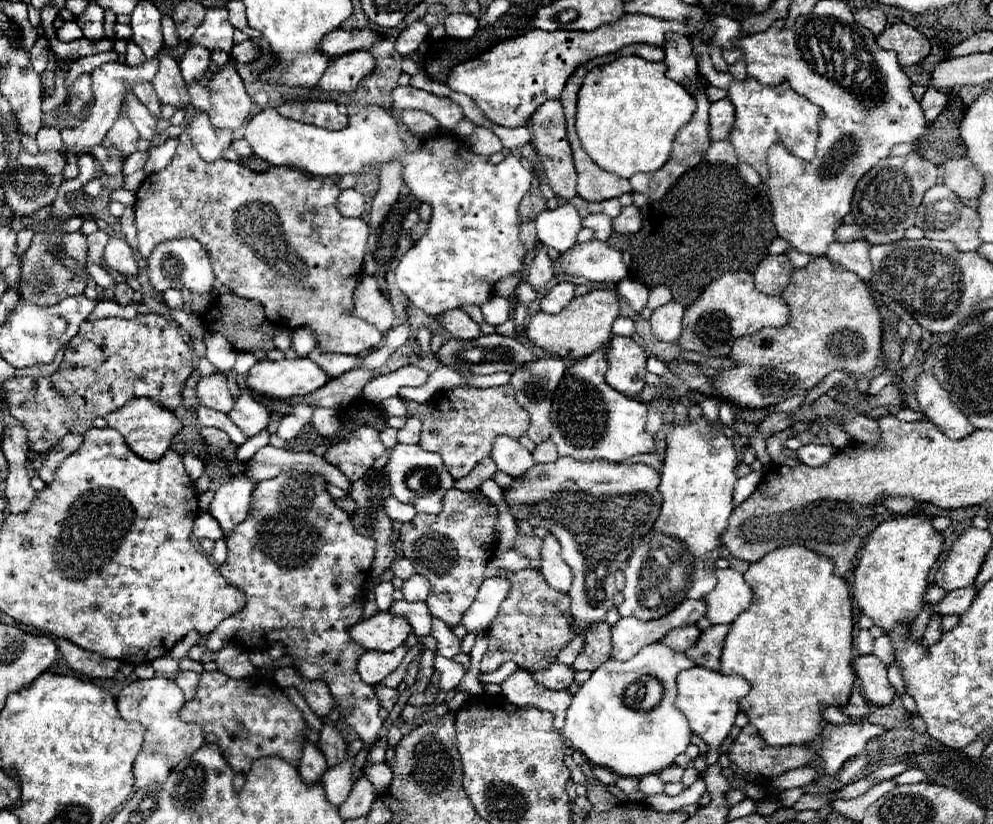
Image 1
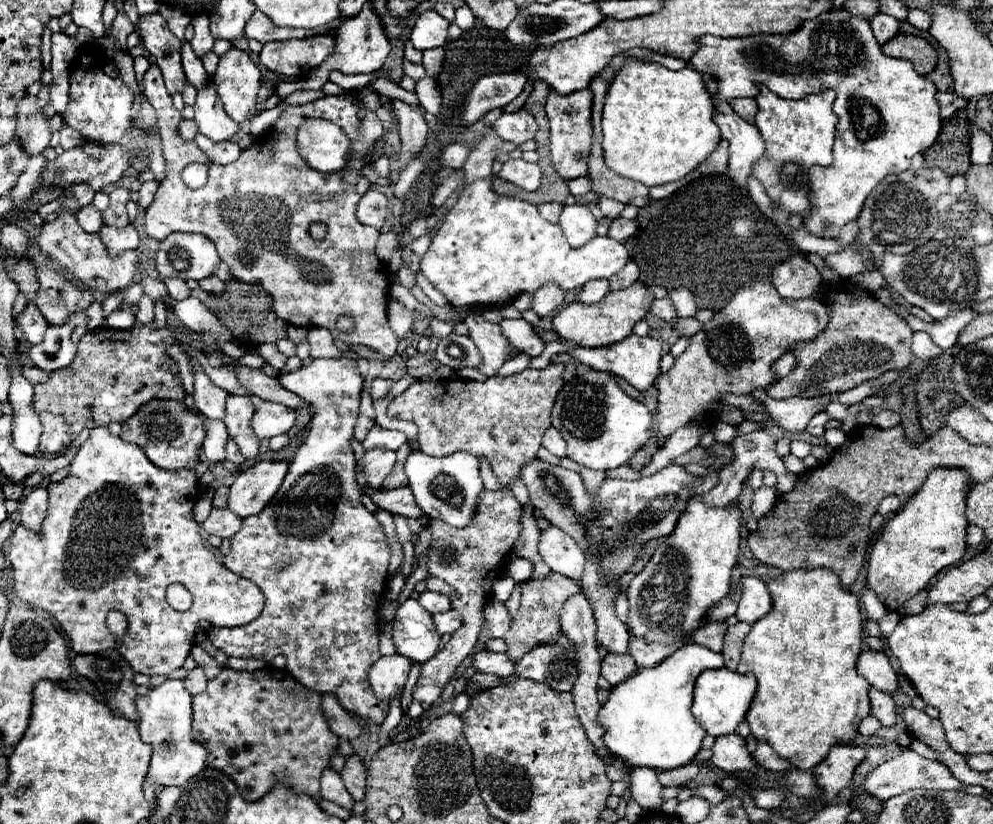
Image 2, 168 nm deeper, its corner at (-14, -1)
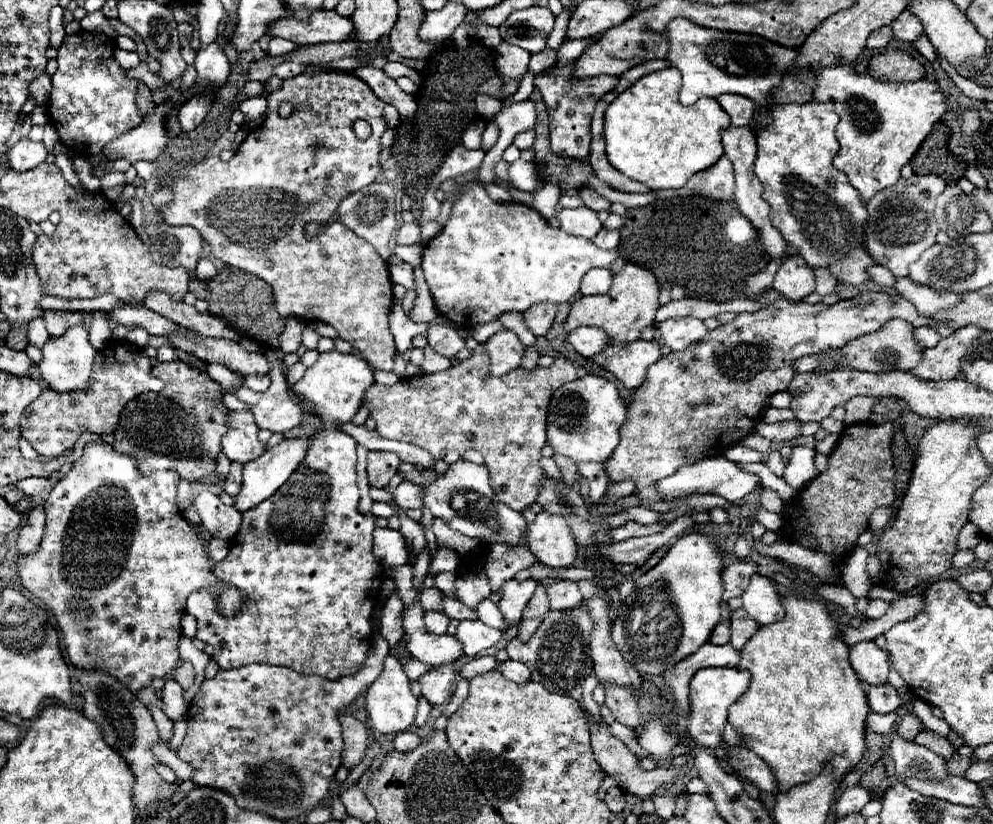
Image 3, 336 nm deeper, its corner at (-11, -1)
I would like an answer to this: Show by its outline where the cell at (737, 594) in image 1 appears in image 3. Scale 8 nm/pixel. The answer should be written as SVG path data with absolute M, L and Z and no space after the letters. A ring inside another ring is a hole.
M755 573L741 599L743 599L743 609L759 625L769 625L785 617L785 611L779 601L779 593L769 577Z

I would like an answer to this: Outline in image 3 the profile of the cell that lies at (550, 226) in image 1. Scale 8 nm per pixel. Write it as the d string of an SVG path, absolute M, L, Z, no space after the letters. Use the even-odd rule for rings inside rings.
M581 207L581 209L561 209L557 213L557 219L561 223L561 229L567 231L569 235L593 239L599 229L603 227L595 215L595 211Z

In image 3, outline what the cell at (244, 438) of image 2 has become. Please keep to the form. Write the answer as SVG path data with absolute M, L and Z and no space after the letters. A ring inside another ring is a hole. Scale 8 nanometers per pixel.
M229 411L227 425L229 431L223 435L223 453L231 461L247 463L265 451L265 445L257 441L259 427L255 425L251 411Z

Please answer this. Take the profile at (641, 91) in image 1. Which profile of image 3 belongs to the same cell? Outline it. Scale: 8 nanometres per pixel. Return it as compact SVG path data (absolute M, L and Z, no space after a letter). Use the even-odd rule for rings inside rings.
M675 67L655 71L619 93L605 111L605 143L609 163L627 175L655 189L683 187L691 175L711 167L721 155L721 129L729 127L727 113L717 99L699 99L695 105L681 105L677 99L681 73Z

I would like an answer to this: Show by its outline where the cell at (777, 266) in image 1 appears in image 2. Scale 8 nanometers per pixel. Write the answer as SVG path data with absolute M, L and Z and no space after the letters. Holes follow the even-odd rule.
M792 255L788 261L778 263L772 271L772 285L786 299L812 297L820 283L822 277L818 269L804 255Z

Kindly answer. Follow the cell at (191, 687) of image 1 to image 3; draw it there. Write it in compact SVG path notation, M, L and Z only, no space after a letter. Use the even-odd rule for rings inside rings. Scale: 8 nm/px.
M187 661L181 663L181 665L175 669L173 677L177 679L177 683L179 683L183 689L189 689L189 687L195 683L195 671L193 671L193 665L187 663Z

